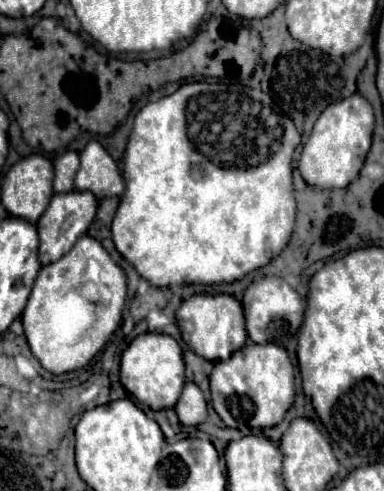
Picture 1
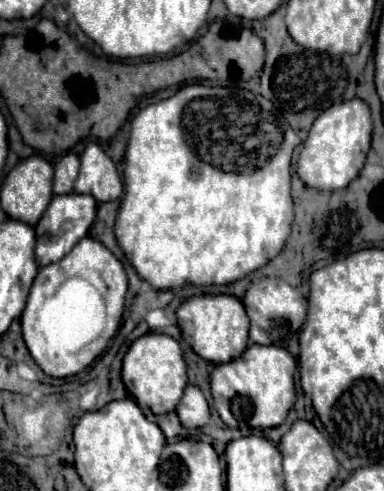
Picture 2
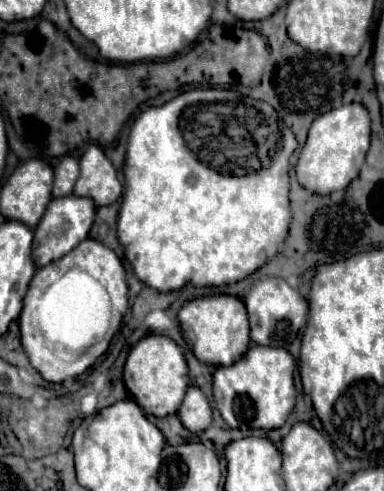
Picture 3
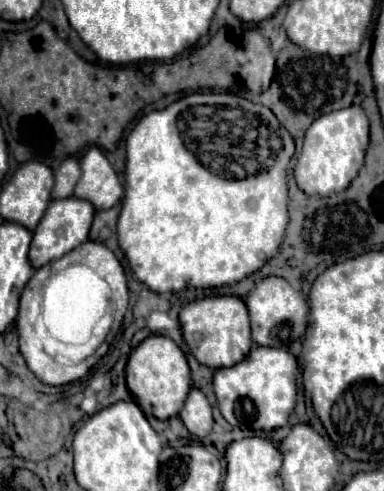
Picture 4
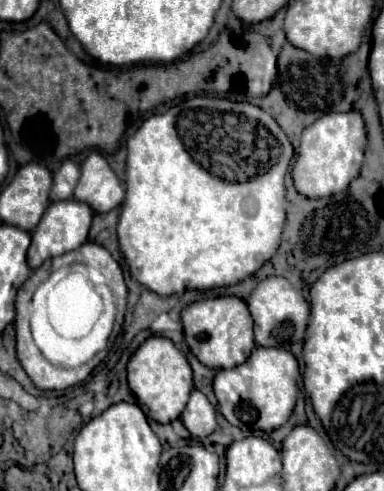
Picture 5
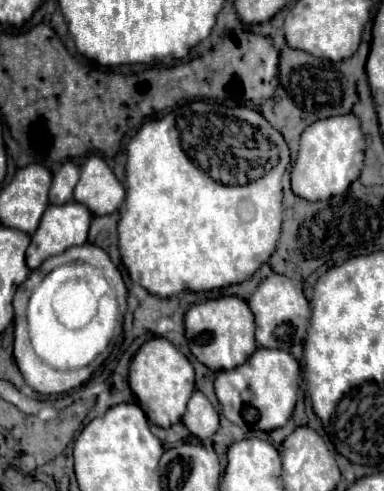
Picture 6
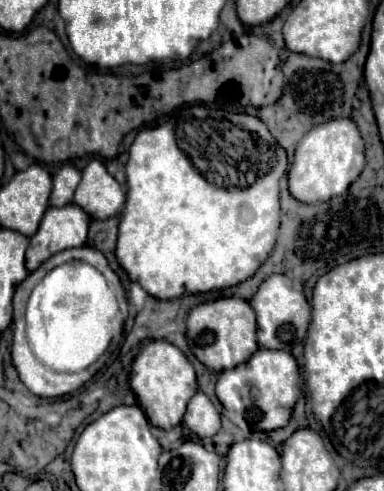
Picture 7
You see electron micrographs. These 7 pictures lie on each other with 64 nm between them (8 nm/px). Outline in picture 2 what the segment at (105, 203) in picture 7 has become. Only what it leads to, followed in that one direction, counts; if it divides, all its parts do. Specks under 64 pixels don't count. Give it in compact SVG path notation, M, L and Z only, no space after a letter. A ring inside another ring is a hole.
M90 142L80 156L80 174L74 182L74 192L92 194L98 202L118 200L124 192L122 180L114 162L104 154L104 150Z

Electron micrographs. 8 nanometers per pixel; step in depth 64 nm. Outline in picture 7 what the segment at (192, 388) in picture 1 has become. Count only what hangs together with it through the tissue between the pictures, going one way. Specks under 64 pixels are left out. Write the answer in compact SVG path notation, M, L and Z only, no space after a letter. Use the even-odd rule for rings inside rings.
M196 392L188 402L184 426L188 426L200 438L214 436L220 430L220 414L204 392Z

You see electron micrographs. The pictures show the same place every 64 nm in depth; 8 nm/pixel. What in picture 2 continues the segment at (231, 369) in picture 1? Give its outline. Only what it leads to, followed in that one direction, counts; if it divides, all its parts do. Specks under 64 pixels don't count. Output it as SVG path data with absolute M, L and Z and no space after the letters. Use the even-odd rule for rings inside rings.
M250 344L242 356L214 368L210 376L214 408L230 428L238 428L240 424L250 428L280 426L294 404L294 370L296 360L288 350L278 346Z

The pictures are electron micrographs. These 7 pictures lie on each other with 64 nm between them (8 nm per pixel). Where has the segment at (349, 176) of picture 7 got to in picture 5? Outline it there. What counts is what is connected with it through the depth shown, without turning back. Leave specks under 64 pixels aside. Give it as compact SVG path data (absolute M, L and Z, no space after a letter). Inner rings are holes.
M358 110L332 112L318 118L302 132L300 152L292 168L294 186L308 198L326 198L344 192L348 184L360 174L366 148L366 126Z

